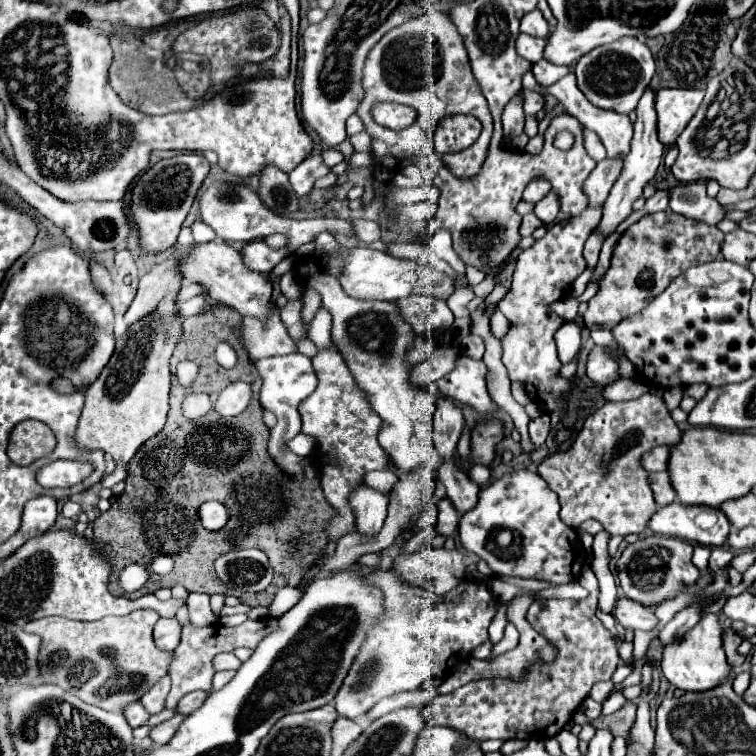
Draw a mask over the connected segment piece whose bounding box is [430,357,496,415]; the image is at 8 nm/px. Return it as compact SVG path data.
M460 357L452 373L430 385L430 393L452 397L462 405L474 407L480 415L492 415L496 411L496 403L490 399L486 391L484 377L486 377L484 361Z

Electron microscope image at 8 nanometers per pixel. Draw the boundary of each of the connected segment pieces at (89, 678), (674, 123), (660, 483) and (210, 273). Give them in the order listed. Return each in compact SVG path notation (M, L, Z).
M140 609L140 611L132 611L130 615L124 615L124 617L104 617L104 619L98 619L98 621L68 621L68 619L62 619L62 617L44 617L44 619L36 619L36 621L26 623L26 625L24 625L24 631L36 633L36 635L42 639L42 643L40 643L40 655L38 655L38 659L40 659L40 681L42 681L42 683L54 683L54 685L62 687L64 691L72 691L72 695L80 697L84 703L96 705L96 707L100 707L100 709L104 709L104 711L122 713L128 703L140 701L140 697L142 697L154 683L158 683L158 681L168 673L168 667L170 667L170 663L172 663L172 651L162 651L162 649L158 649L158 647L154 645L154 641L152 641L152 627L154 627L154 623L158 621L158 617L160 617L160 615L158 615L156 611L152 611L152 609Z
M660 89L656 91L658 135L662 145L676 143L676 137L684 131L700 107L704 91L698 89Z
M652 473L649 479L652 491L656 495L656 505L658 507L664 507L664 505L668 505L668 503L672 503L676 499L676 493L674 493L666 473Z
M224 241L194 243L194 247L182 259L180 271L184 277L192 277L194 281L202 283L206 287L206 293L212 299L236 309L240 315L256 315L256 317L268 315L270 295L272 295L272 283L270 283L268 273L260 273L260 271L252 271L252 269L244 267L244 259L242 259L240 251L234 249L232 245L228 245Z

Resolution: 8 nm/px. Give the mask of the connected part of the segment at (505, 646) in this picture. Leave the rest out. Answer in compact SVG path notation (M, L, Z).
M508 623L508 625L506 625L502 641L494 645L494 651L492 651L492 655L490 655L488 659L496 657L496 655L500 655L500 653L504 653L504 651L508 651L508 649L514 649L514 647L518 645L518 631L516 631L514 627L516 627L514 623Z

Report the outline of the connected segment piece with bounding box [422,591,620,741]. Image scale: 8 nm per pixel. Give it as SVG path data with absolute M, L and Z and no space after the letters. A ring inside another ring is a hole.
M596 593L582 601L574 599L540 599L528 609L526 619L558 647L558 657L552 665L538 663L530 667L530 677L524 683L508 679L472 681L448 695L438 695L424 707L424 721L428 725L446 725L464 731L468 737L486 739L540 739L554 737L572 717L574 709L584 701L596 681L612 679L618 657L618 641L606 631L596 617Z

